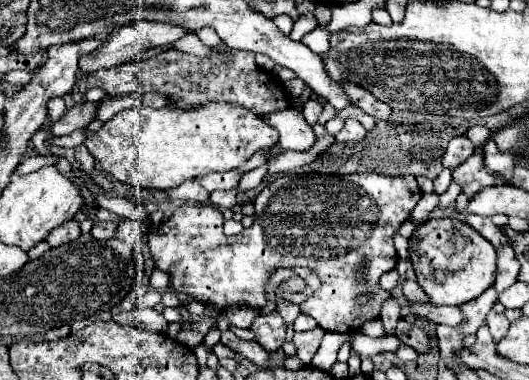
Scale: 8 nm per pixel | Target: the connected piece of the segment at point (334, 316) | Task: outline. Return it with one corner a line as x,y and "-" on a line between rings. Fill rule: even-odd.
353,173
353,175
283,175
269,183
255,197
253,225
243,229
235,237
223,235
221,213
213,205
181,205
167,221
157,229
149,231
149,249
157,269
169,271
173,275
171,287
175,293
189,295
205,305
215,305
217,309
233,305
249,305
261,309
265,305
263,287
267,285
271,273
277,267
309,267
315,271
323,285
313,297
301,305
301,313
313,317
317,325
333,333
357,331
365,321
379,317
381,303
391,295
379,287
379,277
397,265
397,253
393,247
393,235
401,223
411,215
417,201
421,199
421,189
413,175
405,177
385,177
377,173
-
359,259
369,261
367,281
355,279
355,265
-
371,293
365,305
357,303
357,297

